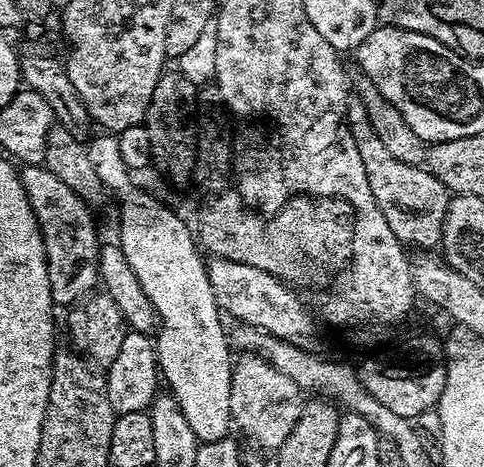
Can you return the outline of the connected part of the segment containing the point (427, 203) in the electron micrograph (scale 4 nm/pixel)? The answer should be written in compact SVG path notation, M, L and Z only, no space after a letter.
M357 97L347 98L346 123L360 149L360 161L364 161L364 173L368 173L368 185L372 185L372 197L388 221L388 229L404 245L415 243L418 249L434 249L442 242L442 222L452 195L425 166L398 161L388 153L388 148L376 137L376 129L368 121L364 101Z

